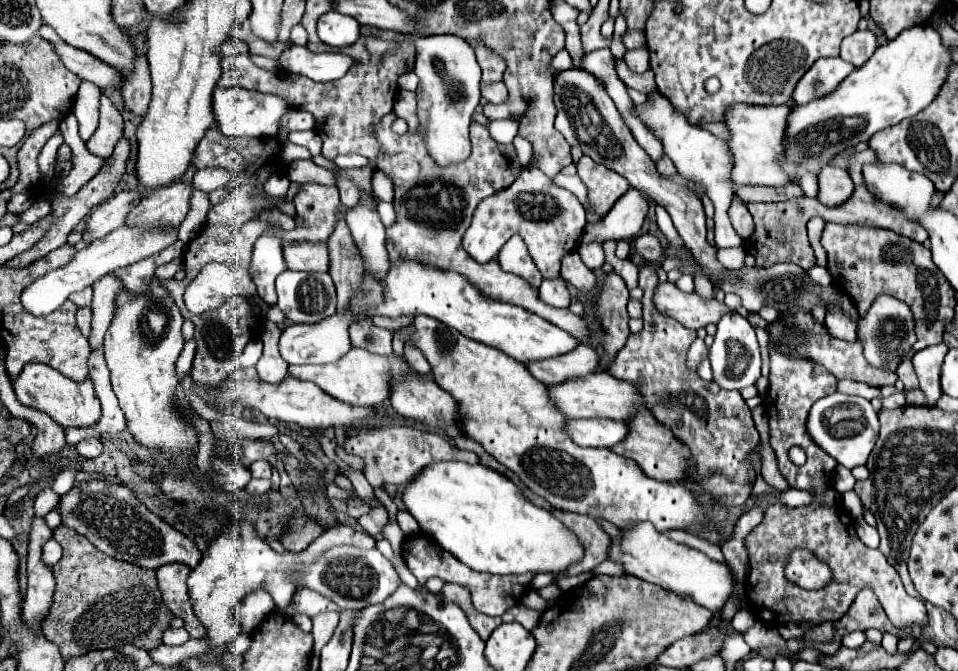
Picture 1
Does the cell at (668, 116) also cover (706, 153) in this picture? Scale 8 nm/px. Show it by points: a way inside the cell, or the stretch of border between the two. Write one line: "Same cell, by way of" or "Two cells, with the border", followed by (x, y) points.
Same cell, by way of (693, 146), (706, 152)

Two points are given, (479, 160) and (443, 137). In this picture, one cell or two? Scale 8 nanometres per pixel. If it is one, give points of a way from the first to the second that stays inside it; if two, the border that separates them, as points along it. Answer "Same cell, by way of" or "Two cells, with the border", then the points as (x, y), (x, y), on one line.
Two cells, with the border (450, 165), (457, 165), (458, 163), (463, 163), (470, 156), (471, 139), (469, 136), (469, 131)

